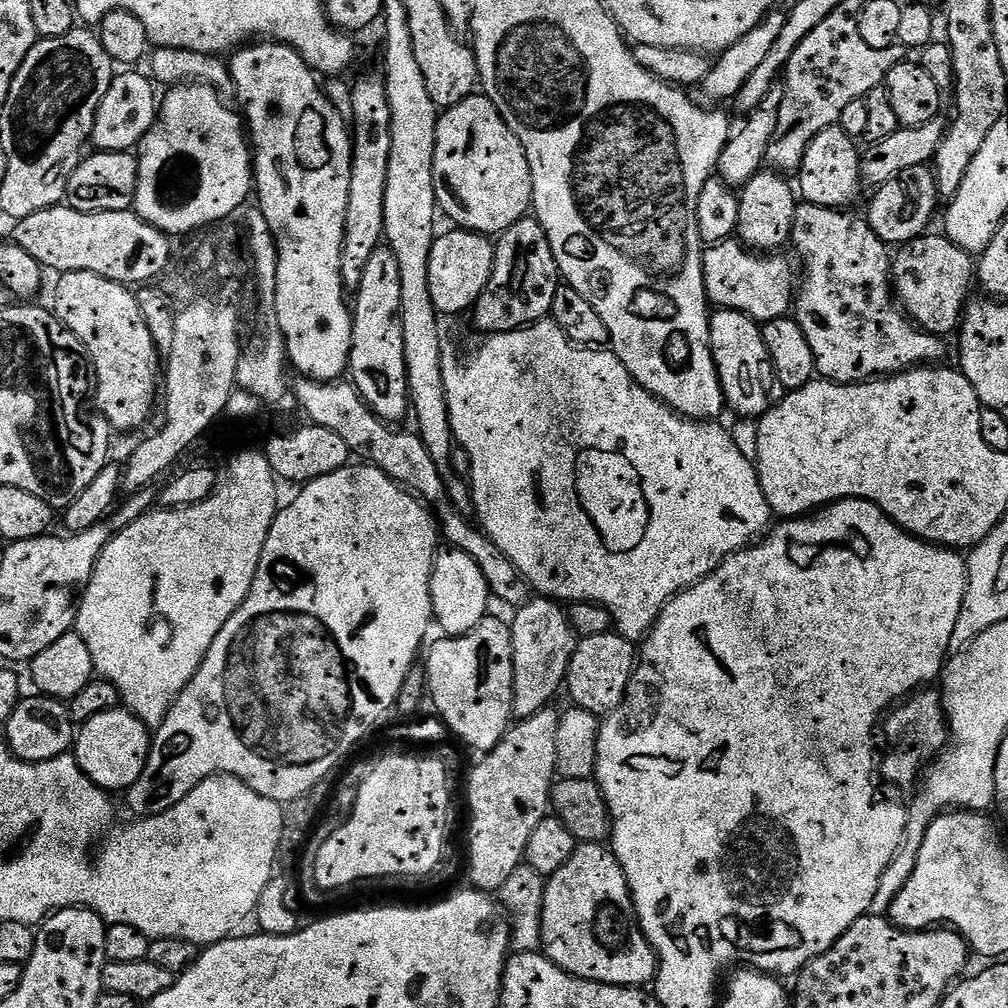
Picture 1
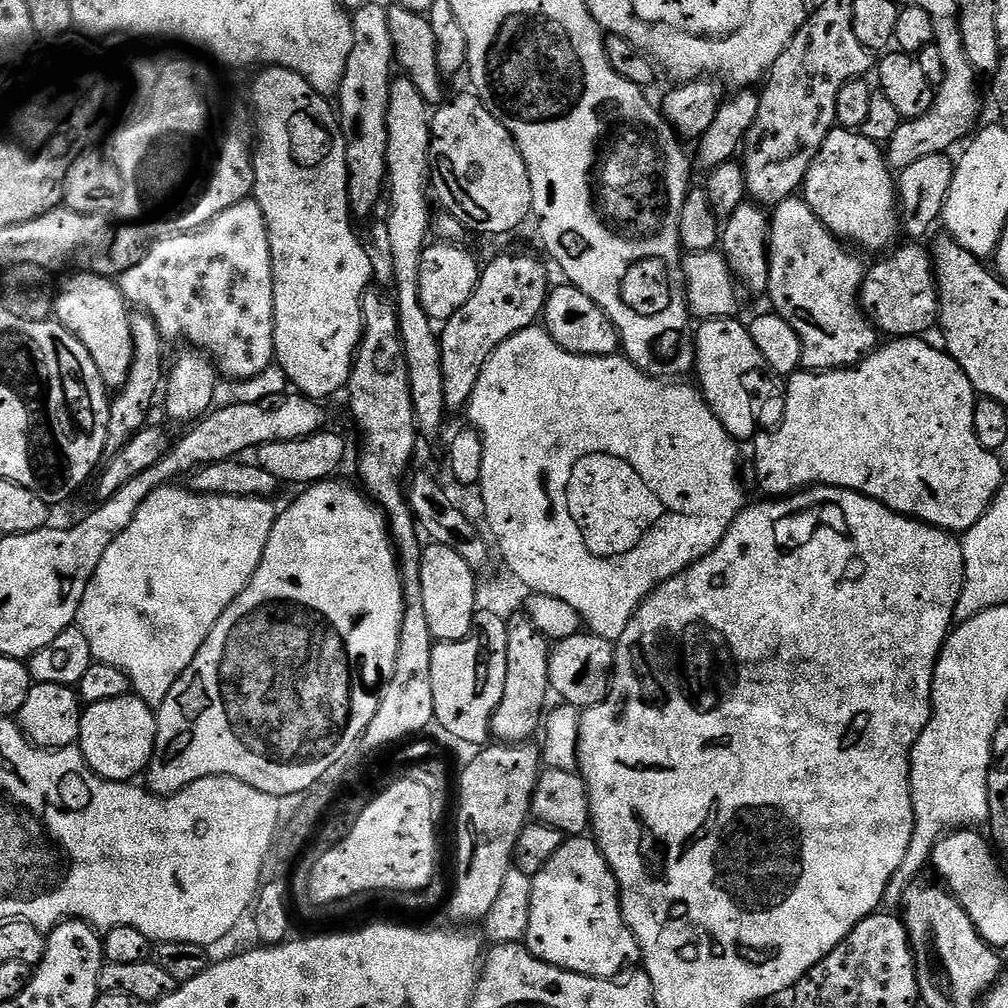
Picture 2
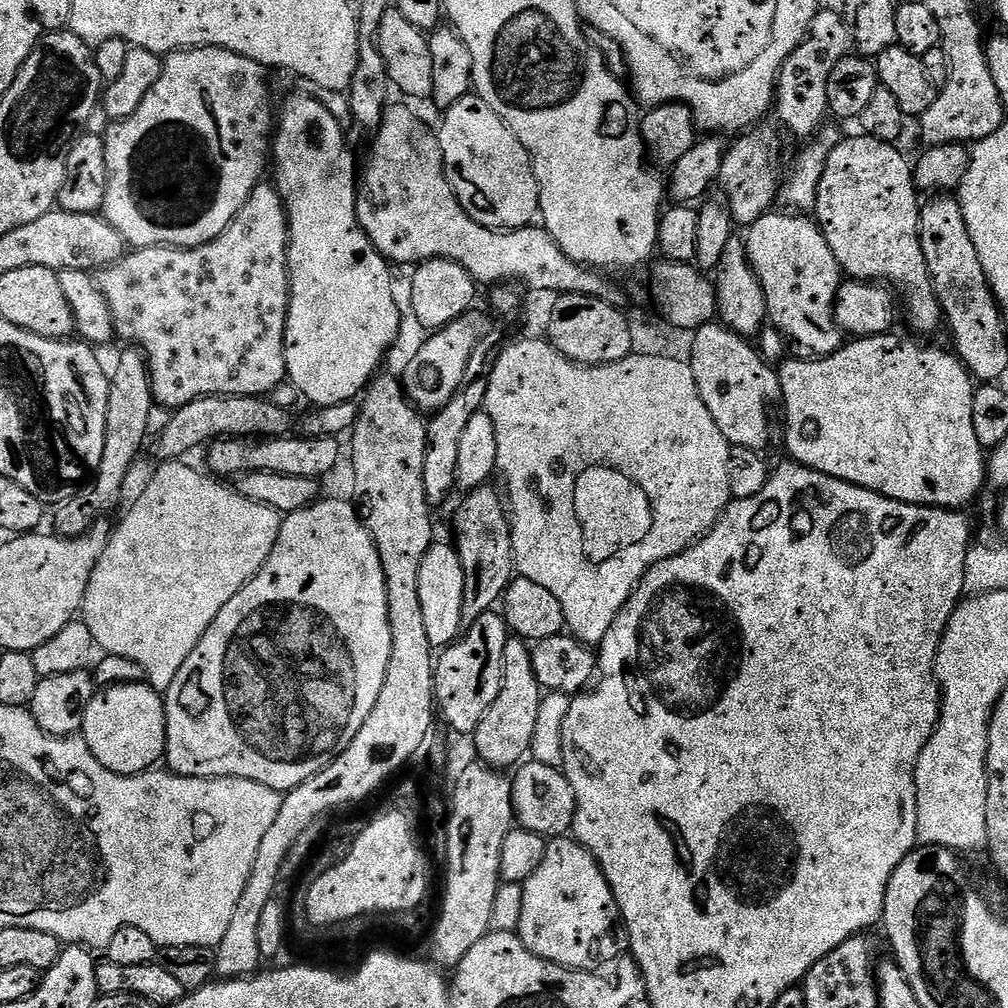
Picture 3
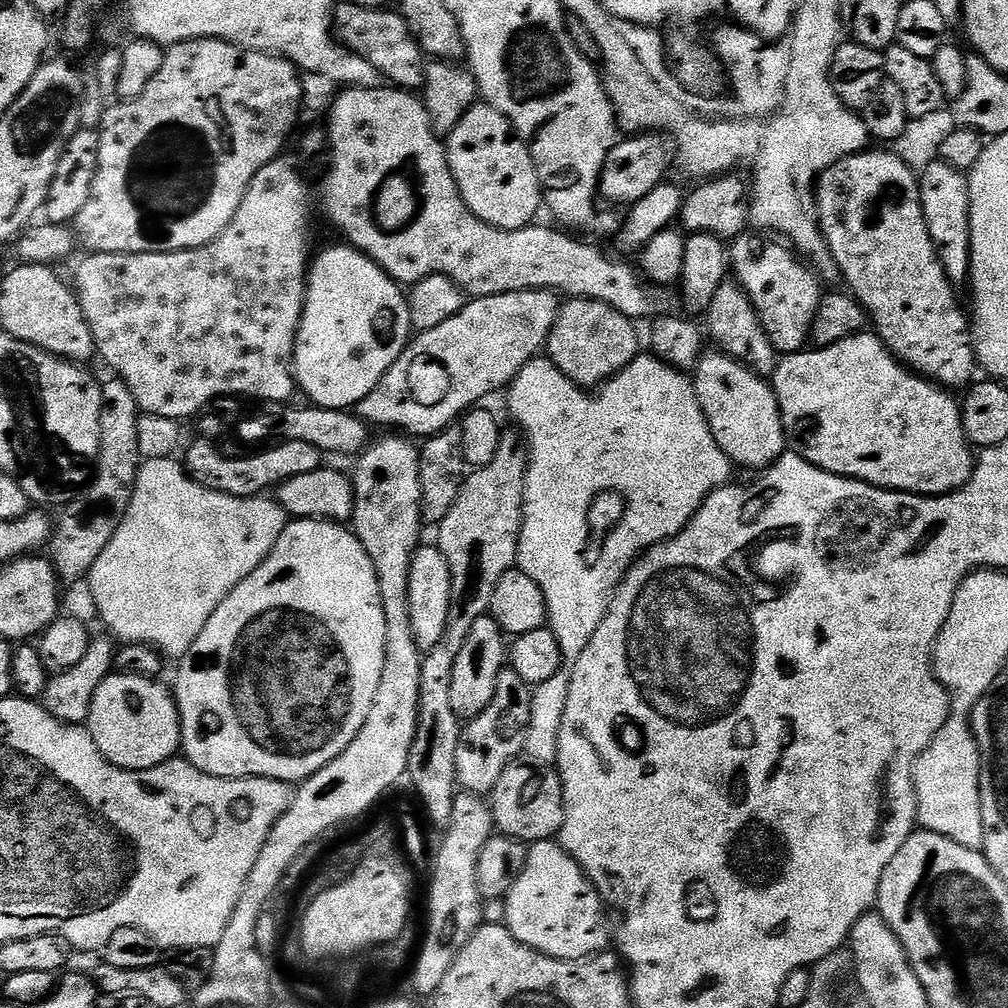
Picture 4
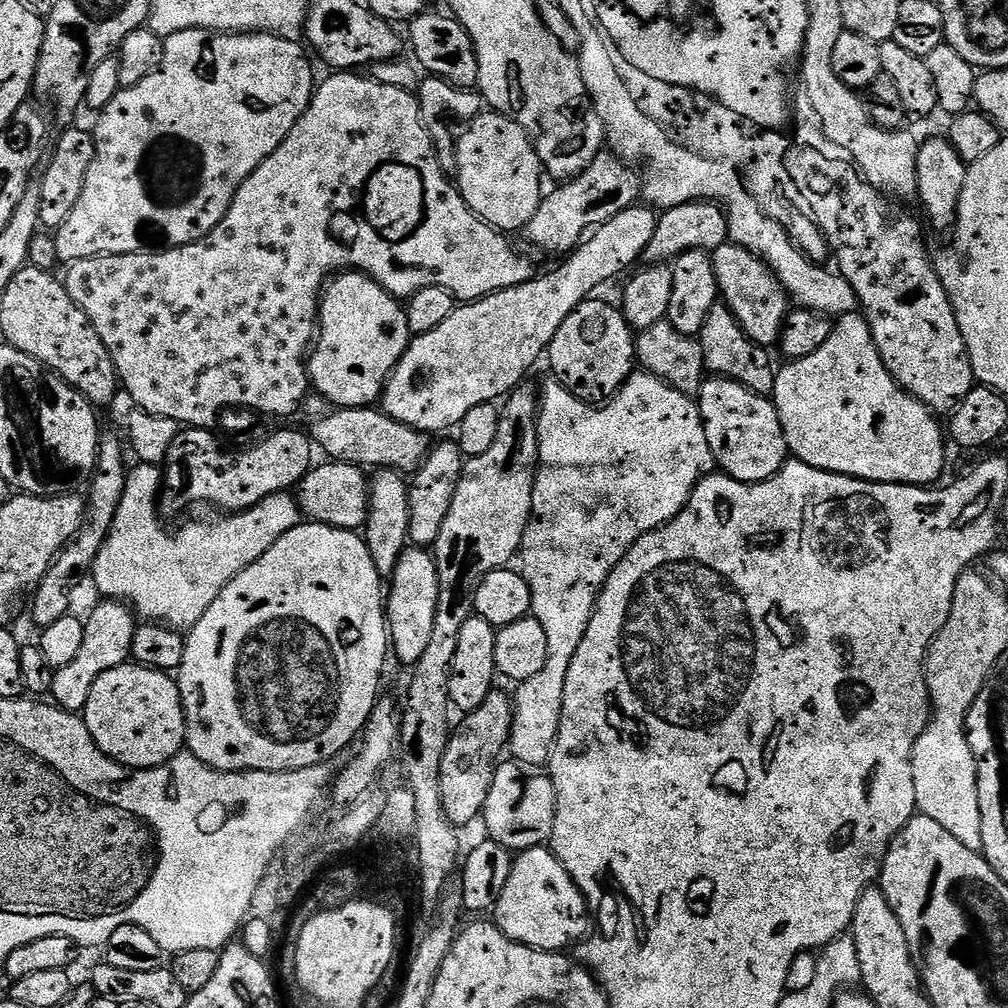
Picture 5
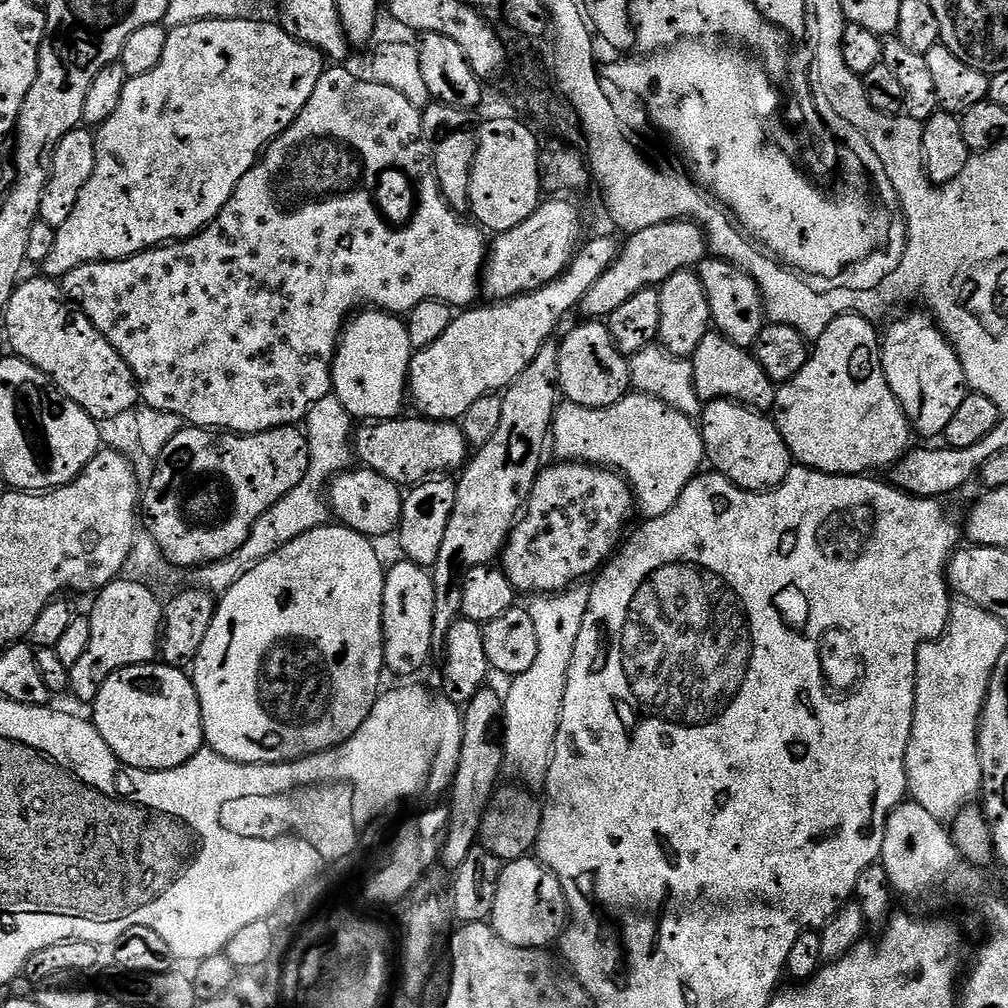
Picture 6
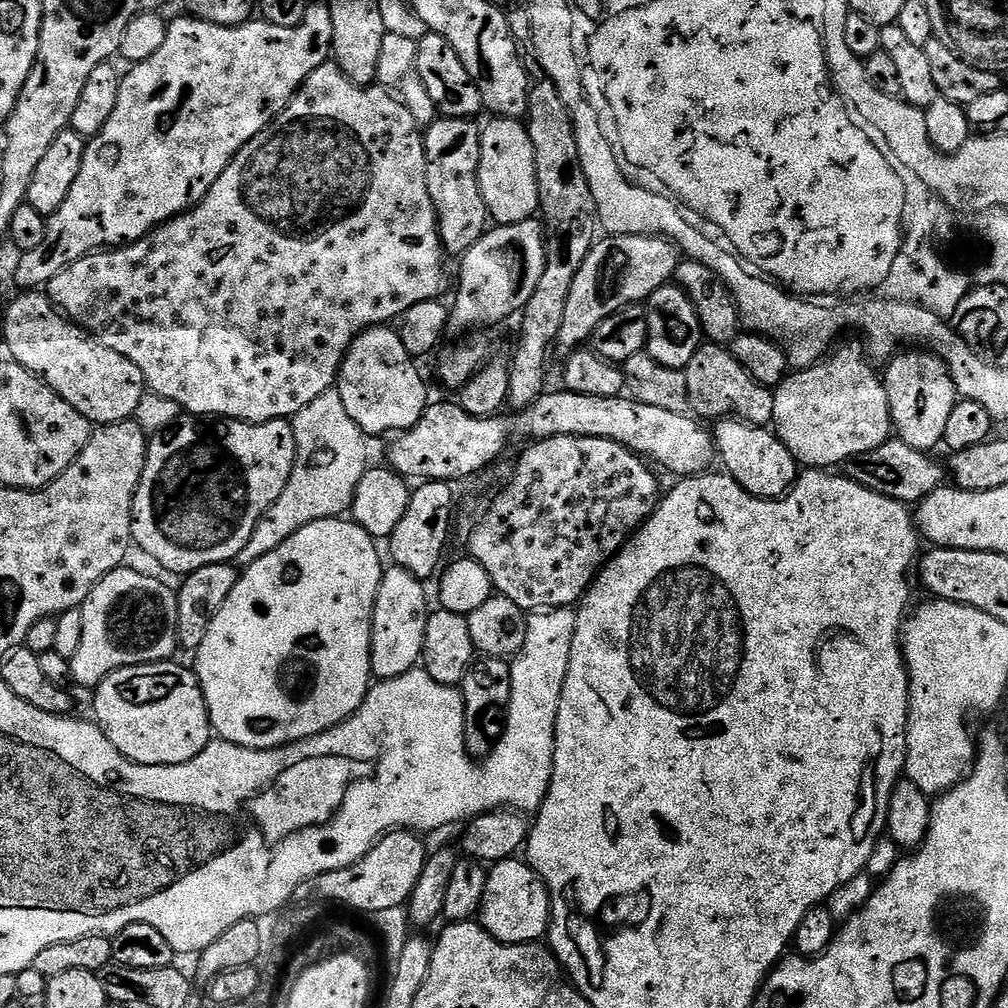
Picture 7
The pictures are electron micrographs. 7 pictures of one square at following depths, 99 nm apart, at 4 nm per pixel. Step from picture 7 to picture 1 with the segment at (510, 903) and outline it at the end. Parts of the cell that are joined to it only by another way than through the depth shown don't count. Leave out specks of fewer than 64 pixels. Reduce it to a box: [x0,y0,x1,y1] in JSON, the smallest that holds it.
[541,843,656,988]

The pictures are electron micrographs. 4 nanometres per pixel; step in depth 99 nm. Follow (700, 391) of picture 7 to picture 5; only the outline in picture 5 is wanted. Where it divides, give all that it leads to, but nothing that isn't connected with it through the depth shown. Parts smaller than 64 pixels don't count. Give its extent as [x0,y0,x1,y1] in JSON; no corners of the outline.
[699,302,777,396]

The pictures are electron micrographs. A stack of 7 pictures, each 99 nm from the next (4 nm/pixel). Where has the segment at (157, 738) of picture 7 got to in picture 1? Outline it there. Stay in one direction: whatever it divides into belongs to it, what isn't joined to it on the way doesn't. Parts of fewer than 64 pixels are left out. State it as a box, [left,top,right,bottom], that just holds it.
[74,706,153,793]

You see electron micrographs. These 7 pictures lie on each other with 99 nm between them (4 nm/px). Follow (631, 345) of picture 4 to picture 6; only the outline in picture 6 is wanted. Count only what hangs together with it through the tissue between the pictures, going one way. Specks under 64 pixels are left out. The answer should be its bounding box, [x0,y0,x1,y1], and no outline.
[558,318,632,408]

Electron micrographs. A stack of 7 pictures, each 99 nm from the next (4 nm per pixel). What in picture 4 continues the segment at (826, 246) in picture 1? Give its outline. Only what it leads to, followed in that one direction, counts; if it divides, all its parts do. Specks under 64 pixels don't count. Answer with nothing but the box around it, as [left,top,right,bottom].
[730,230,822,354]

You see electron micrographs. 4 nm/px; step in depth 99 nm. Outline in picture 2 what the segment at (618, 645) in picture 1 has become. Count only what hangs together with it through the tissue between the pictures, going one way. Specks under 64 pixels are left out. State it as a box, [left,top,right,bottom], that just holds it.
[549,634,616,708]

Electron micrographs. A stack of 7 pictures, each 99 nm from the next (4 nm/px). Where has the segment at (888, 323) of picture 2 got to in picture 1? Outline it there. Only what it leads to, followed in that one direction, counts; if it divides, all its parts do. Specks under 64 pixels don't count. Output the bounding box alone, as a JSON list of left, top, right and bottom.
[891,234,974,338]

